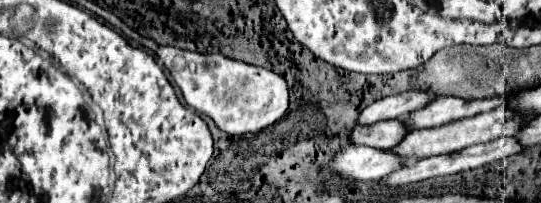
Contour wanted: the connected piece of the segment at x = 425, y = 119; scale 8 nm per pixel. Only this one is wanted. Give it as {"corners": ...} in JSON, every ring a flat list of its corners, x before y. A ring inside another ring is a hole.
{"corners":[[513,94,505,96,493,96,493,98,483,98,483,100,463,100,457,96,439,96,435,102,427,104,419,112,413,112,411,116,405,118,409,130,421,130,421,128,435,128,443,126,447,122,455,122,461,118,469,118,481,112,495,110,497,106,503,106,507,98]]}

